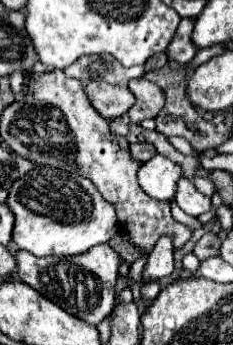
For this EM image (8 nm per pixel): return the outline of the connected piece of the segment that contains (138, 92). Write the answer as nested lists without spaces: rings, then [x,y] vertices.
[[[137,78],[137,80],[129,82],[129,90],[135,94],[135,104],[127,112],[127,116],[133,124],[139,124],[147,118],[155,118],[159,114],[159,110],[163,108],[165,96],[157,84],[153,84],[145,78]]]

